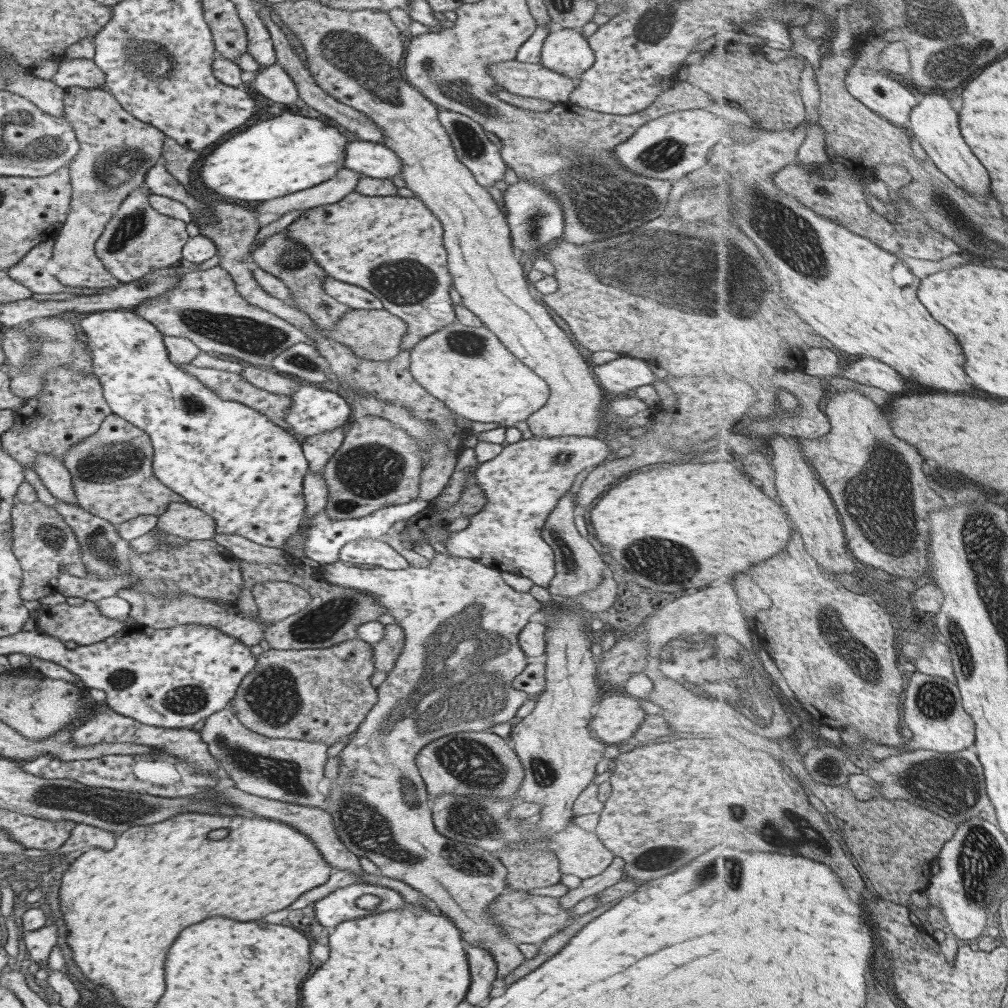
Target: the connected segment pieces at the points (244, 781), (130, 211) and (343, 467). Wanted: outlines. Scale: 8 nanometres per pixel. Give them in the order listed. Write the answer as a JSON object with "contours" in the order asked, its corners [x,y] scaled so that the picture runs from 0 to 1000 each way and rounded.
{"contours":[[[[221,702],[207,709],[196,725],[198,733],[205,739],[206,747],[216,756],[220,767],[231,774],[231,781],[245,788],[275,794],[297,800],[314,802],[321,798],[322,791],[314,785],[314,776],[320,771],[320,759],[324,753],[321,736],[305,736],[291,733],[270,733],[245,724],[228,702]]],[[[143,184],[128,190],[93,240],[94,254],[118,281],[127,281],[152,267],[174,265],[181,257],[181,246],[187,237],[184,221],[148,205],[148,193]]],[[[365,411],[352,416],[319,466],[325,515],[358,514],[377,504],[412,495],[418,462],[413,438],[401,426],[375,412]]]]}

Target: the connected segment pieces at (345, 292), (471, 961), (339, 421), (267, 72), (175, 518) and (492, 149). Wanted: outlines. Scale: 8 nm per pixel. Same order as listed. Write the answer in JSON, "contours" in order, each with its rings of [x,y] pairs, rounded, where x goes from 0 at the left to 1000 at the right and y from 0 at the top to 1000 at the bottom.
{"contours":[[[[322,275],[319,287],[324,294],[330,295],[334,300],[352,308],[376,308],[379,306],[377,298],[364,290],[361,286],[344,282],[328,275]]],[[[459,936],[464,956],[466,975],[461,987],[461,994],[472,997],[484,988],[492,972],[492,956],[485,943],[469,936]]],[[[298,378],[296,386],[288,391],[288,406],[284,409],[284,421],[289,424],[300,437],[311,433],[315,429],[330,427],[332,424],[338,424],[342,421],[344,414],[348,412],[348,401],[343,396],[336,394],[333,390],[324,388],[314,382],[302,381]]],[[[279,64],[260,66],[248,84],[255,93],[277,103],[293,103],[295,88]]],[[[185,498],[168,499],[157,512],[155,523],[161,528],[179,532],[186,537],[208,536],[212,531],[212,516]]],[[[437,107],[434,110],[434,119],[441,129],[441,132],[443,132],[443,136],[445,136],[453,159],[463,166],[473,183],[482,188],[484,185],[489,185],[491,179],[499,177],[499,171],[503,162],[496,156],[494,146],[485,141],[480,134],[478,126],[473,121],[459,113]]]]}

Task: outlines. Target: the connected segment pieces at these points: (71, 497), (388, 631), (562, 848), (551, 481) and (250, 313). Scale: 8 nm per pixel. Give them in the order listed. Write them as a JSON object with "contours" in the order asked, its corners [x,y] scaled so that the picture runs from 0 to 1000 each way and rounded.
{"contours":[[[[40,448],[34,458],[34,468],[48,486],[49,490],[66,500],[77,502],[72,485],[70,484],[69,468],[63,463],[61,456]]],[[[392,619],[380,620],[380,627],[378,635],[368,640],[369,658],[372,666],[386,668],[400,643],[401,631],[398,622]]],[[[568,812],[559,823],[542,831],[555,856],[556,867],[568,867],[576,873],[592,869],[604,859],[609,850],[591,827],[572,820]]],[[[562,433],[515,436],[499,443],[491,454],[482,456],[470,466],[470,480],[481,491],[480,503],[467,511],[463,522],[444,532],[440,543],[446,553],[470,556],[471,559],[492,564],[498,570],[505,568],[516,570],[527,575],[529,580],[539,583],[545,581],[550,573],[550,551],[547,544],[537,535],[536,526],[541,515],[549,506],[553,495],[565,485],[566,479],[582,462],[592,462],[602,455],[605,446],[600,438],[589,434]]],[[[217,264],[184,271],[175,284],[155,296],[143,298],[132,307],[132,310],[142,317],[147,317],[163,333],[178,333],[188,336],[198,349],[225,352],[236,356],[241,361],[255,364],[267,362],[276,351],[291,341],[311,342],[311,336],[298,328],[298,325],[239,296],[227,271]]]]}

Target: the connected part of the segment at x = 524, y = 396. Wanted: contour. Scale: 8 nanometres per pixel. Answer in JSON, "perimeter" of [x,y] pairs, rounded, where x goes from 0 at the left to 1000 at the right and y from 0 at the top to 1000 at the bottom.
{"perimeter":[[[452,318],[417,335],[406,350],[405,366],[416,383],[453,413],[469,419],[498,420],[499,425],[509,424],[511,419],[520,418],[525,411],[537,405],[544,394],[541,378],[502,347],[486,327],[481,324],[460,323]]]}

